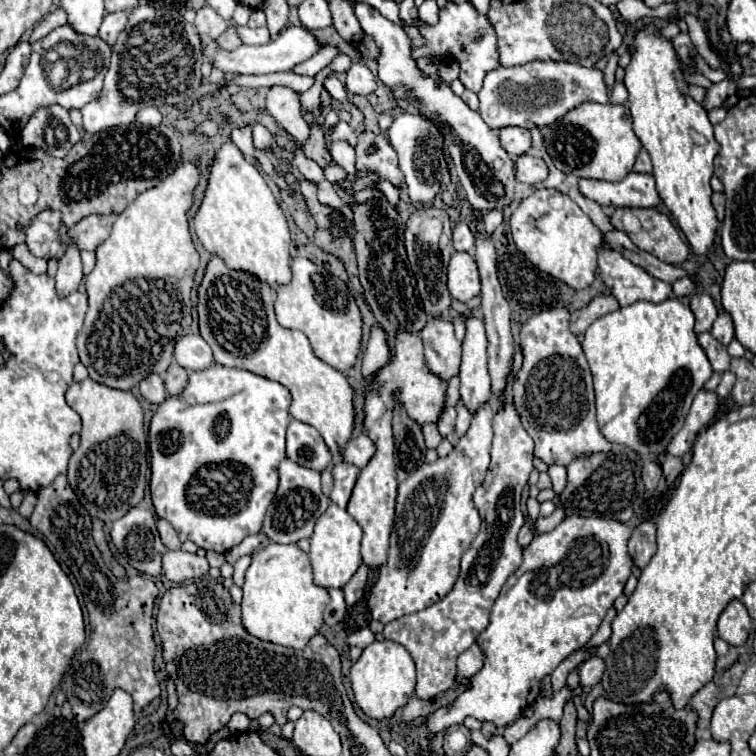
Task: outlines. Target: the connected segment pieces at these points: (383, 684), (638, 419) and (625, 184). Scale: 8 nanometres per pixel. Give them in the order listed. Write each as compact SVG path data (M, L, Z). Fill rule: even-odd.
M384 640L384 642L372 642L370 646L364 648L362 656L352 664L350 680L356 704L362 708L362 712L374 720L386 720L392 718L396 710L408 704L416 686L416 670L404 646Z
M666 298L658 304L636 302L598 318L586 330L582 350L594 376L600 432L610 442L626 444L646 456L660 456L664 452L664 446L668 446L676 430L684 424L694 396L712 376L712 366L694 332L694 314L678 298Z
M630 172L622 182L580 180L580 192L598 202L600 206L628 206L628 208L654 208L660 206L654 176Z

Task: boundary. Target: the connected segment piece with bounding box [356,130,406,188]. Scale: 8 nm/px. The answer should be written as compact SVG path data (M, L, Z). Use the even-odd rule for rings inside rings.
M364 130L358 134L358 144L356 144L356 172L366 172L366 174L378 174L380 180L386 180L394 184L396 188L404 188L404 174L398 168L398 154L388 142L386 136L374 134ZM374 144L378 150L368 156L366 148Z

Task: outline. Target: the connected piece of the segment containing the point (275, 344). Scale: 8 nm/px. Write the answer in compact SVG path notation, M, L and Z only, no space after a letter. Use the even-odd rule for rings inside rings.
M212 256L198 288L198 318L200 334L210 344L218 364L248 370L286 386L292 394L290 414L314 426L332 456L344 450L354 432L354 390L342 372L328 366L312 352L302 332L286 330L276 322L272 290L268 290L264 282L256 282L250 274L230 270L220 258Z

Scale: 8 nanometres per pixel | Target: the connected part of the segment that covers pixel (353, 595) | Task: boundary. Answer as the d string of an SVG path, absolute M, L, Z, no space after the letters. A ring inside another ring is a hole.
M362 564L362 566L358 568L358 572L352 576L352 580L342 588L348 606L354 606L356 602L362 600L364 588L366 588L366 578L368 578L368 568Z

